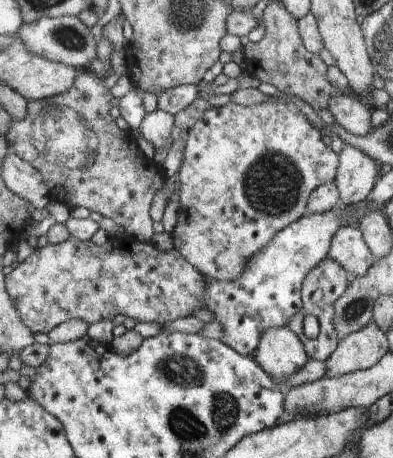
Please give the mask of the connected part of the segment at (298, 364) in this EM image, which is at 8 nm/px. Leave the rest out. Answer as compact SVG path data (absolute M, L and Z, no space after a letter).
M288 326L266 330L253 358L274 381L286 381L310 360L304 344Z

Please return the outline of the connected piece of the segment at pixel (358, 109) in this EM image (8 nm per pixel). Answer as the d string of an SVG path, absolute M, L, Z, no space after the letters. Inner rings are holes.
M350 91L331 97L327 109L334 120L352 135L364 137L370 132L370 108Z

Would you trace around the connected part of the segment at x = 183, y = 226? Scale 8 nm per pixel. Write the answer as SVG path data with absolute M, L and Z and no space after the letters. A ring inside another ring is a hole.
M271 97L271 100L261 100L246 107L229 103L222 108L212 108L203 115L203 118L193 123L192 128L186 133L186 138L187 144L183 152L183 164L180 168L180 174L178 174L182 215L178 217L172 234L175 249L206 278L236 279L243 273L243 268L255 253L259 253L277 233L280 233L280 230L292 225L295 221L299 221L306 214L306 203L314 191L319 189L321 185L334 182L338 176L338 154L324 144L322 134L314 128L313 124L310 124L305 114L292 102L286 102L284 98Z

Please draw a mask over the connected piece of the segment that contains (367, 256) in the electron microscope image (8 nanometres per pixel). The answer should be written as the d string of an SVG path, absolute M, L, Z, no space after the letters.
M354 224L339 228L331 241L330 253L334 260L350 278L362 277L372 266L372 254L363 239L363 232Z

